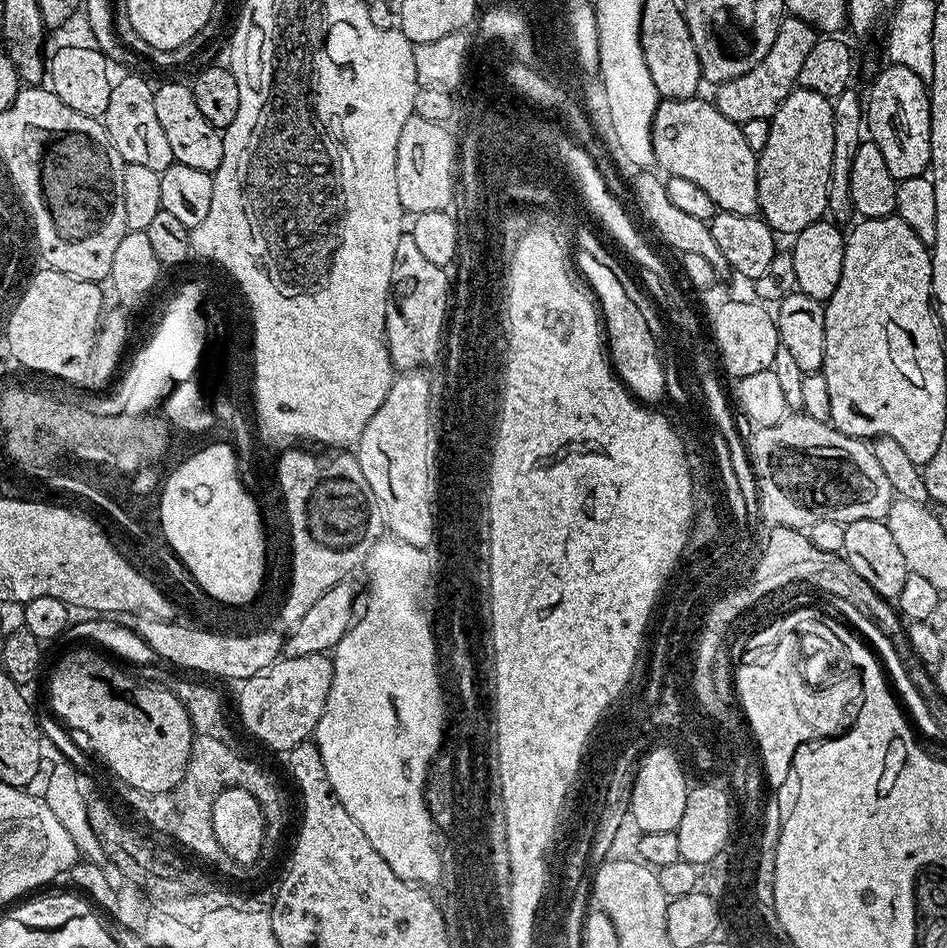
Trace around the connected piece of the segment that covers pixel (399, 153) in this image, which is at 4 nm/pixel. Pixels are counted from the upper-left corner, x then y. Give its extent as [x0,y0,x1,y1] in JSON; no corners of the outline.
[396,114,458,214]

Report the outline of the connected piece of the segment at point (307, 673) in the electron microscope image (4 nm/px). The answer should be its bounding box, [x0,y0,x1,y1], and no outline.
[238,653,333,754]

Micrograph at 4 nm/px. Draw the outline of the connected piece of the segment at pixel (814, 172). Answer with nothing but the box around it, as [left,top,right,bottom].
[756,87,834,232]

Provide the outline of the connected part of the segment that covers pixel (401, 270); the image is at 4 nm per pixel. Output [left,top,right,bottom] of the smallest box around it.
[386,234,450,370]

